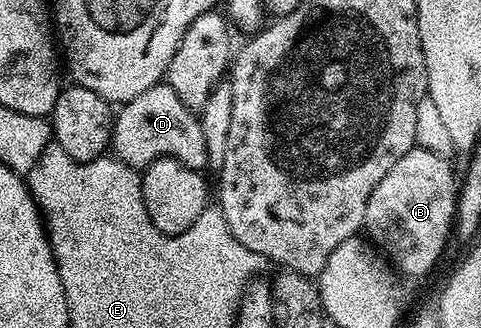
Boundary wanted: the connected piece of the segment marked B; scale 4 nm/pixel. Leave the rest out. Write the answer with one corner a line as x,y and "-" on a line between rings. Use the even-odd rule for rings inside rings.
416,147
412,151
408,151
408,155
403,155
394,164
392,171
388,171
388,175
384,175
384,179
380,179
380,183
376,183
376,191
372,191
372,195
368,199
368,211
364,226
365,236
391,262
400,264
404,269
413,273
421,273
430,265
431,261
443,259
447,240
452,233
458,194
456,192
456,177
454,181
454,173
448,164
450,163
438,154

